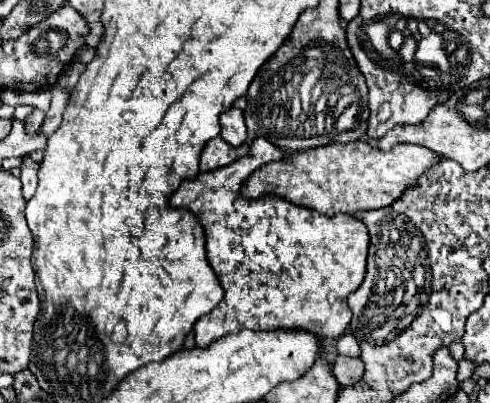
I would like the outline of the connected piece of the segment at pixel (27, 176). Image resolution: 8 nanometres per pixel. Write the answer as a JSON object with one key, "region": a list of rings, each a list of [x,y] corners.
{"region":[[[27,154],[21,158],[21,182],[23,182],[23,196],[29,200],[35,190],[37,190],[37,170],[39,170],[39,164],[33,162],[33,158]]]}

